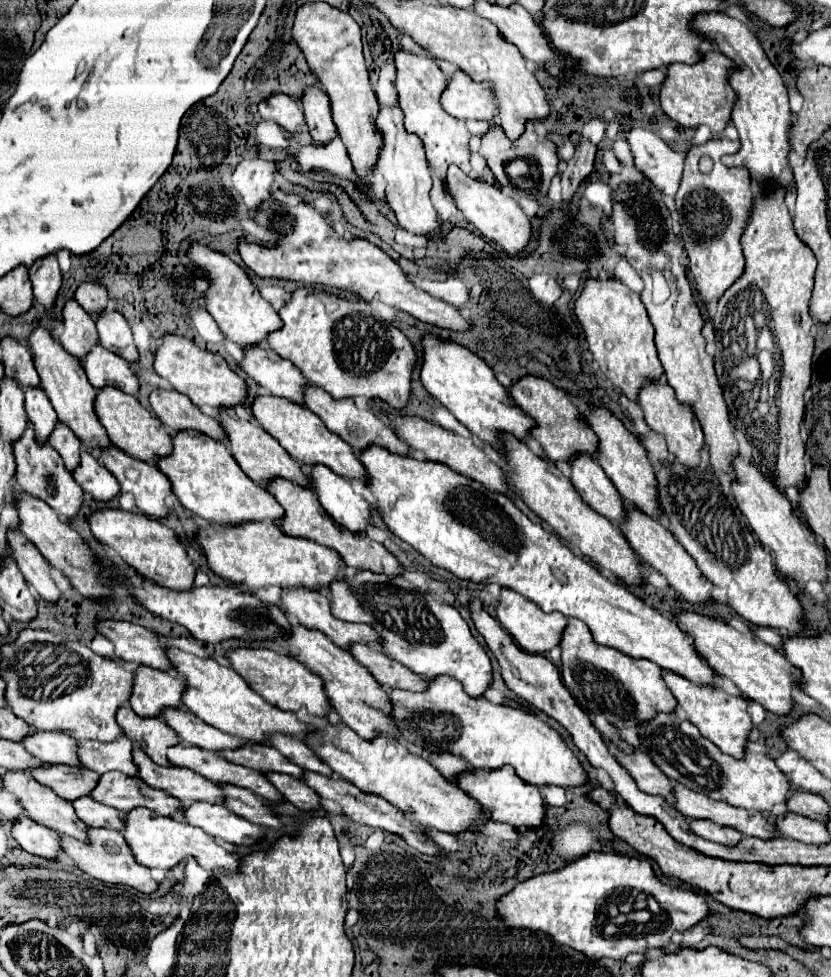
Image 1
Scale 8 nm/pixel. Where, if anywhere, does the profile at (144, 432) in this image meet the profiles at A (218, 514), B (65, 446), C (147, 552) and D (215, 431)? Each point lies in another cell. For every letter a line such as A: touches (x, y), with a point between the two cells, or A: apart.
A: touches (168, 452)
B: apart
C: apart
D: touches (163, 424)

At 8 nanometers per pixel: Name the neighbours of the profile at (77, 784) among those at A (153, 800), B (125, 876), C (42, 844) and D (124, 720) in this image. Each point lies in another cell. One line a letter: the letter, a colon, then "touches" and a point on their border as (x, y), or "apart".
A: touches (94, 786)
B: apart
C: apart
D: apart

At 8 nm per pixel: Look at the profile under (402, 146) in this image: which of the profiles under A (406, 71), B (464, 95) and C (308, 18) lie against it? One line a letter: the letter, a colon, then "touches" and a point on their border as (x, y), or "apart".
A: touches (414, 133)
B: apart
C: touches (380, 135)

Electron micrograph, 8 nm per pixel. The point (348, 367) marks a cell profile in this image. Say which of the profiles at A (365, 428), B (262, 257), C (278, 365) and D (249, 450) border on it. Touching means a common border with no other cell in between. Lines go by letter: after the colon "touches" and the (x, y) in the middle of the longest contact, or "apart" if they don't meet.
A: touches (327, 391)
B: touches (362, 300)
C: touches (287, 359)
D: apart

